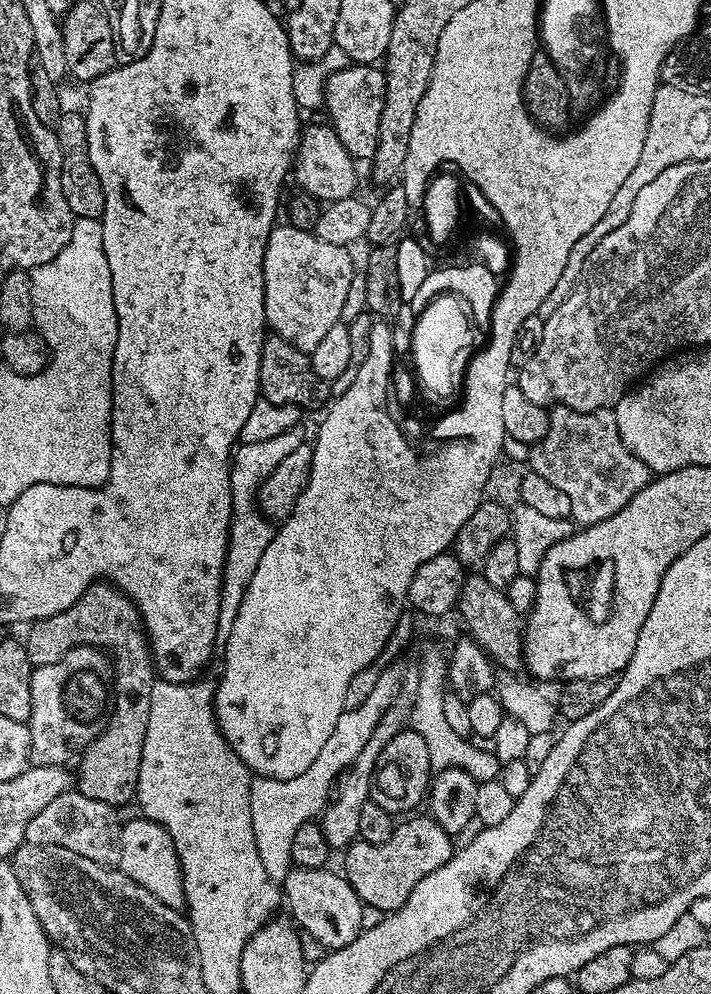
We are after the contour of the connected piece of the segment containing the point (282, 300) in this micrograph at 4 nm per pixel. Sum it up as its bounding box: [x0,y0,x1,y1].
[264,222,354,354]

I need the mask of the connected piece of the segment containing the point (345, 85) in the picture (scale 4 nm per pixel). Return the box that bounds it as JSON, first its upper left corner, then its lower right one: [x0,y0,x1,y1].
[324,62,386,162]

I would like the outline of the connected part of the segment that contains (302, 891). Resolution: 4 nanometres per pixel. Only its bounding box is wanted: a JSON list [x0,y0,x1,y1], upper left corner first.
[282,867,365,950]

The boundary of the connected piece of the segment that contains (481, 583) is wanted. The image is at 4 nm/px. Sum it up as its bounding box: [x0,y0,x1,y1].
[458,574,524,674]

